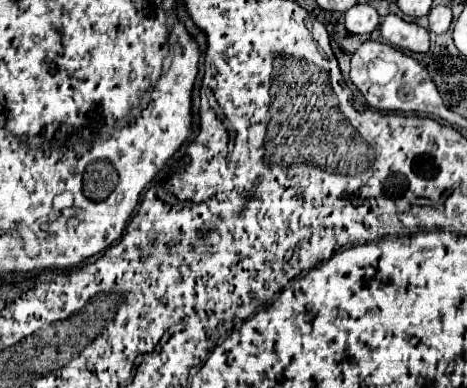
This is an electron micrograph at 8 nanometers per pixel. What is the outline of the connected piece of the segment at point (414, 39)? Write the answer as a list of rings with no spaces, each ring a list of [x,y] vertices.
[[[389,13],[381,19],[379,31],[383,39],[393,47],[399,47],[403,51],[413,51],[413,53],[429,51],[429,31],[413,21],[405,21]]]

